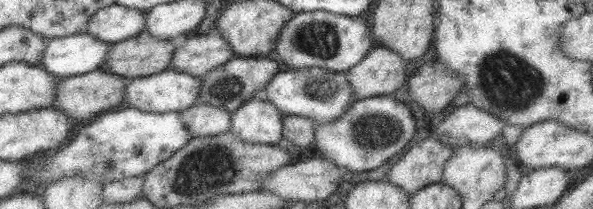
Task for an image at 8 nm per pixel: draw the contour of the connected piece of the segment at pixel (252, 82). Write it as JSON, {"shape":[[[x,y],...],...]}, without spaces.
{"shape":[[[236,55],[223,65],[212,69],[204,77],[200,77],[198,102],[232,113],[246,101],[251,100],[253,97],[261,96],[265,87],[268,86],[268,82],[281,69],[283,67],[277,61],[274,61],[273,58],[240,57]]]}

